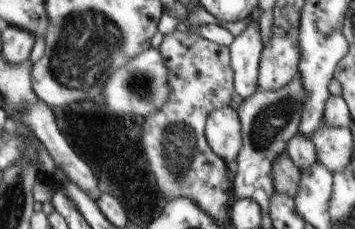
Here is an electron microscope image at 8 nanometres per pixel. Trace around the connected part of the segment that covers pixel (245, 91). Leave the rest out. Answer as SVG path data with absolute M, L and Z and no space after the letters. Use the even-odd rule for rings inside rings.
M252 20L229 46L235 93L244 100L259 90L259 59L263 44L258 21Z

